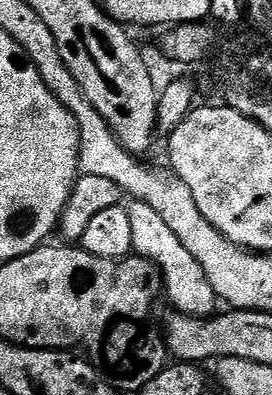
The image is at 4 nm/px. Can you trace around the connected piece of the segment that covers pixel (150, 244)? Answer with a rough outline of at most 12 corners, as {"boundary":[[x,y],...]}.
{"boundary":[[141,200],[127,205],[132,251],[160,270],[182,316],[217,315],[202,266]]}

